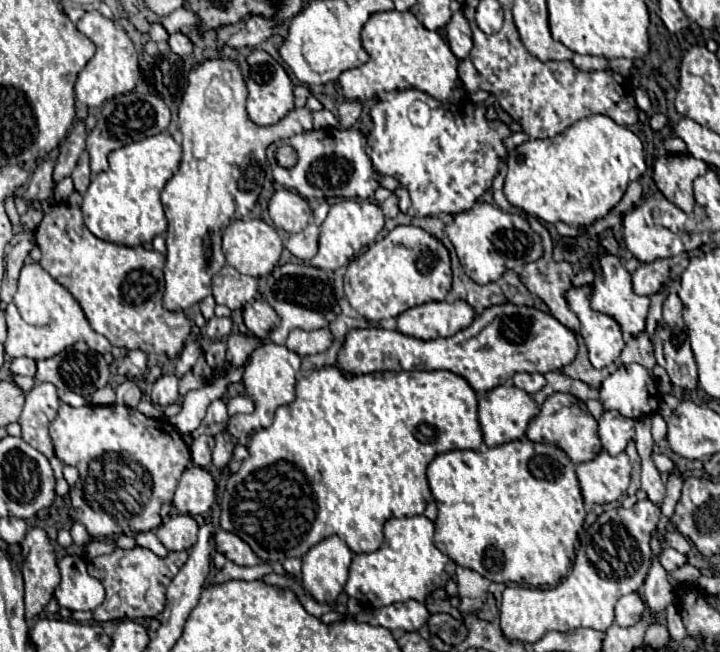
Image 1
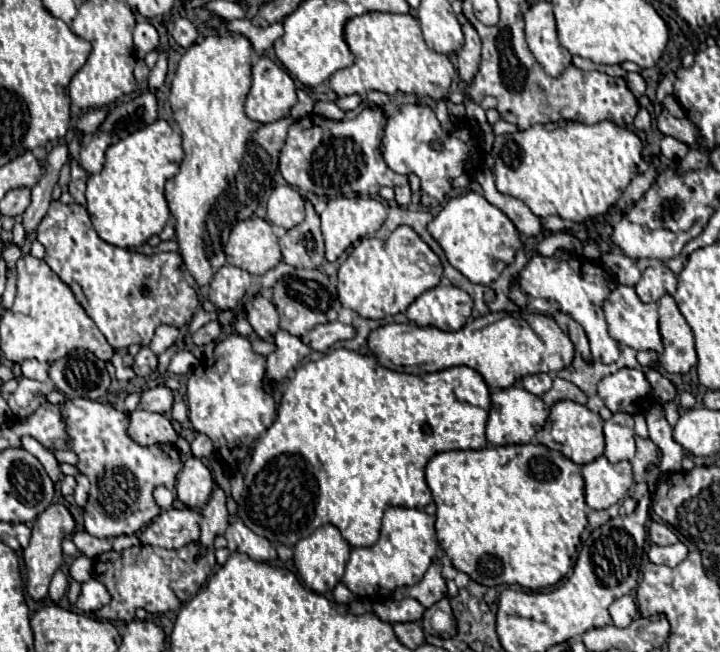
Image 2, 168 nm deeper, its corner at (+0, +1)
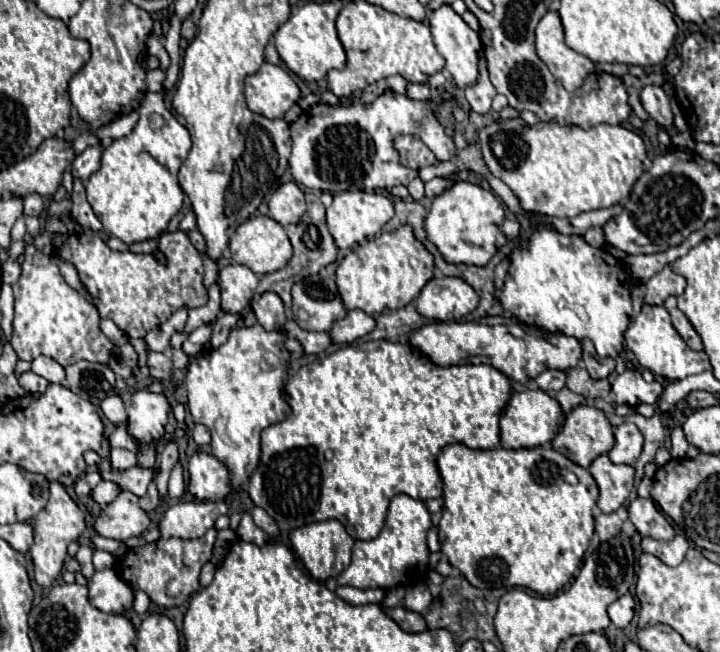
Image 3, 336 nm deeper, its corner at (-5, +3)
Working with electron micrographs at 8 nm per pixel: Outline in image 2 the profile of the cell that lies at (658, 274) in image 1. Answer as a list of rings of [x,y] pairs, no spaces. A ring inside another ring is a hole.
[[[650,265],[644,269],[642,279],[636,283],[636,293],[642,303],[656,303],[662,295],[676,291],[676,275],[666,265]]]

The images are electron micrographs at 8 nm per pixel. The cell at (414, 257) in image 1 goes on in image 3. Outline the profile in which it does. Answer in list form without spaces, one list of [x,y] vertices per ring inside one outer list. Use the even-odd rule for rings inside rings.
[[[399,227],[381,233],[363,245],[355,245],[337,267],[337,287],[347,309],[361,309],[369,315],[387,313],[417,299],[421,289],[433,277],[433,269],[433,255],[415,237],[413,227]]]

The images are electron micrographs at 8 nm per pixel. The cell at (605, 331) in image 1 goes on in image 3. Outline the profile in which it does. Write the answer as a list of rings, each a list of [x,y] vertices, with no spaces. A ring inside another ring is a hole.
[[[549,229],[535,231],[527,247],[519,247],[509,257],[509,275],[501,291],[501,305],[513,317],[527,325],[537,325],[545,331],[559,331],[577,339],[591,339],[601,357],[617,359],[623,353],[623,333],[629,325],[631,291],[619,281],[629,279],[623,263],[619,263],[607,249],[595,249],[579,235],[561,235]]]

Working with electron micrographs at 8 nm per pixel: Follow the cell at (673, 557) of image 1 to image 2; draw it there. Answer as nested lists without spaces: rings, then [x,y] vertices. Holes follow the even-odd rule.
[[[680,541],[674,543],[674,545],[668,545],[668,547],[660,547],[660,545],[650,545],[648,547],[648,559],[656,565],[676,567],[686,555],[688,555],[688,549]]]

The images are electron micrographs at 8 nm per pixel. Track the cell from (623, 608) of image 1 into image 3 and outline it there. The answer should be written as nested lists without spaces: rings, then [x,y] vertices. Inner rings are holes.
[[[631,593],[619,597],[615,603],[609,605],[609,617],[613,625],[617,625],[619,629],[625,629],[631,623],[633,615],[635,615],[635,599],[631,597]]]

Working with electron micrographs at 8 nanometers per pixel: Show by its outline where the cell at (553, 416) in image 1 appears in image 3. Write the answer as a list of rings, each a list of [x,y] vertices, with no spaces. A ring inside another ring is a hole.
[[[579,405],[569,411],[561,431],[551,441],[555,451],[581,467],[589,467],[597,455],[609,453],[613,443],[609,419],[593,405]]]

